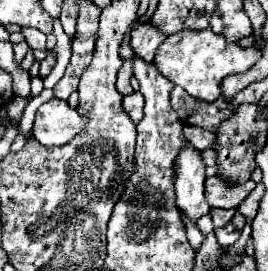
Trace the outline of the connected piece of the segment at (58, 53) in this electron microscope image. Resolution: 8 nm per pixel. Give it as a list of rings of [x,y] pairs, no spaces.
[[[55,19],[55,29],[53,29],[53,35],[57,37],[57,45],[55,45],[55,67],[53,71],[47,75],[47,79],[43,79],[43,89],[51,89],[65,73],[65,67],[69,65],[69,59],[71,59],[71,39],[65,35],[59,19]]]

